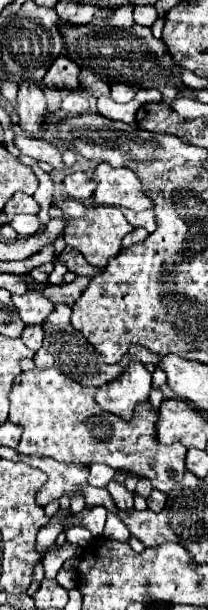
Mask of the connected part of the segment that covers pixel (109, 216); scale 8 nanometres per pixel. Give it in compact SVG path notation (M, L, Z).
M90 207L84 217L70 219L68 227L64 229L64 241L68 247L78 249L86 261L90 261L94 267L104 269L108 265L110 257L116 257L120 253L120 241L126 233L130 233L134 227L126 221L124 213L118 207Z

